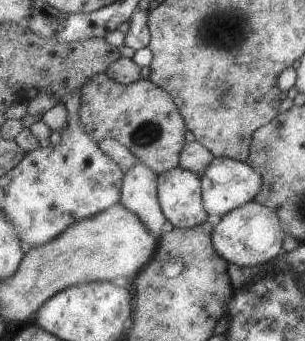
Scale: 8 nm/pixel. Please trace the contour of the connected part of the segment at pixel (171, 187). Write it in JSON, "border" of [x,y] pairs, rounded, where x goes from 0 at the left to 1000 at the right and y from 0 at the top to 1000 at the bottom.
{"border":[[[584,487],[518,513],[531,619],[570,669],[613,674],[685,642],[662,578],[659,510]]]}

